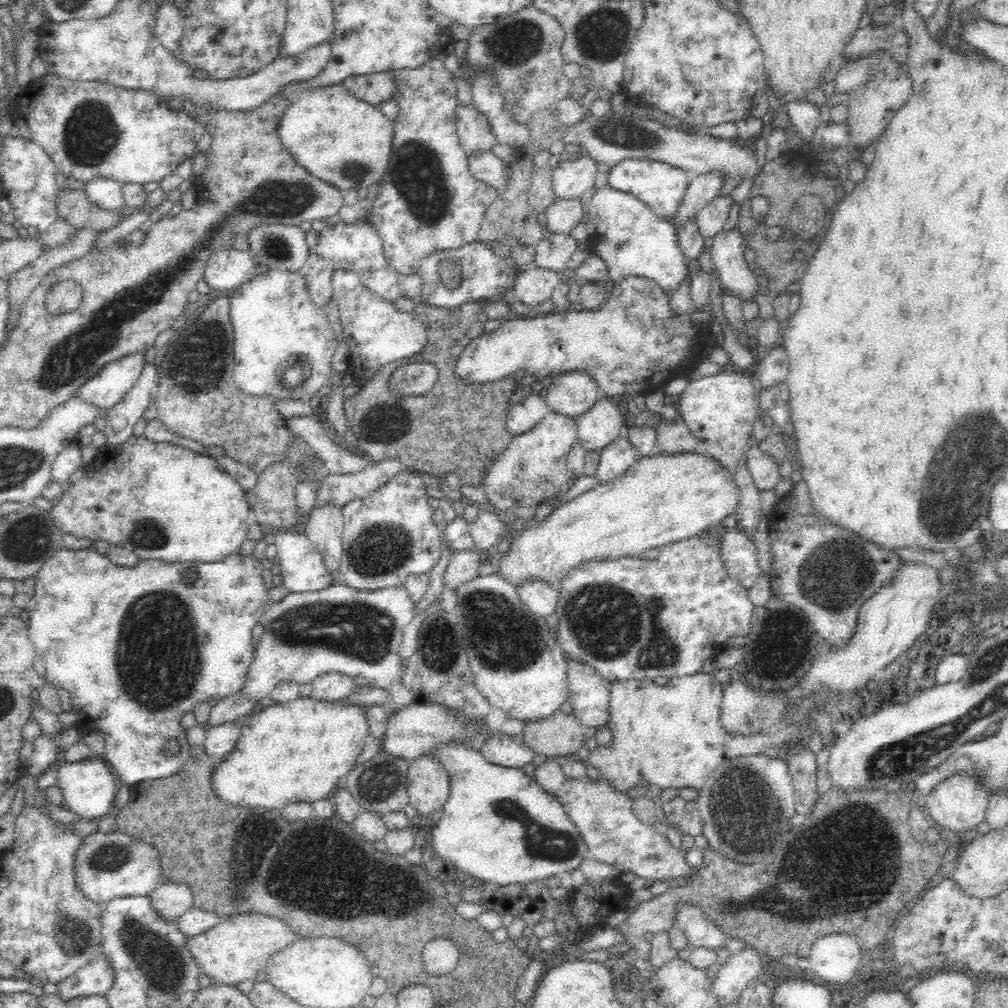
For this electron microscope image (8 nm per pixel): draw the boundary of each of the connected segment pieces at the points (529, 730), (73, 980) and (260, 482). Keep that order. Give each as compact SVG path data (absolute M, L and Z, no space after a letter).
M560 709L547 718L525 722L521 739L536 754L552 758L575 755L585 740L584 725L575 714L564 714Z
M104 952L94 955L89 963L79 968L72 976L57 983L61 999L86 994L106 994L116 980L111 958Z
M282 456L258 474L253 510L263 529L276 532L297 524L292 472L289 458Z

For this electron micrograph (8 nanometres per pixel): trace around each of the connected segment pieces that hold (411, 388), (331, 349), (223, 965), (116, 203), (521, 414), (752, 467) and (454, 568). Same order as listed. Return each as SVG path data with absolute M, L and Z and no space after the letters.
M428 362L408 364L399 363L398 370L393 372L391 384L403 394L422 394L432 388L436 379L436 367Z
M261 269L260 274L253 278L250 282L239 286L236 290L230 293L230 319L231 326L234 331L234 380L238 384L240 390L244 393L256 396L272 396L276 399L290 397L303 400L310 400L309 398L322 394L325 385L328 381L328 374L330 374L330 363L333 361L333 354L337 348L337 341L334 339L335 334L332 331L329 320L325 316L323 310L319 310L316 306L312 305L306 297L306 289L304 288L304 279L300 273L280 272L274 269Z
M252 913L228 917L226 922L221 919L220 924L206 932L187 937L186 947L196 963L198 976L210 978L213 984L237 986L246 980L254 980L255 975L264 970L272 954L286 948L292 938L294 934L284 922Z
M97 177L88 181L84 190L90 202L98 207L118 211L125 204L122 186L116 180Z
M528 394L509 410L506 428L510 434L521 435L532 430L551 411L544 397Z
M761 446L750 447L745 452L748 459L748 469L752 473L758 490L772 490L782 480L780 462L775 456L766 452Z
M477 549L453 551L443 576L444 584L449 587L459 586L477 577L478 568L486 561L486 556Z

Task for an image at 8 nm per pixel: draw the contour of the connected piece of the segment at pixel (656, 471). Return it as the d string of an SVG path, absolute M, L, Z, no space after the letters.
M704 450L686 452L654 452L641 456L626 470L606 482L599 482L590 490L561 504L550 516L528 530L515 530L510 550L501 560L499 574L514 582L526 576L537 576L550 584L562 576L570 566L588 558L616 558L640 556L648 548L658 548L670 543L700 536L718 526L726 516L735 513L739 503L739 484L724 463Z

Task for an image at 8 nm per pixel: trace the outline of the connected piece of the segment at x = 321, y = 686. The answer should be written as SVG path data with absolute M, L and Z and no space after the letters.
M328 672L312 680L309 688L311 698L332 701L346 699L355 691L355 686L354 678L338 672Z

